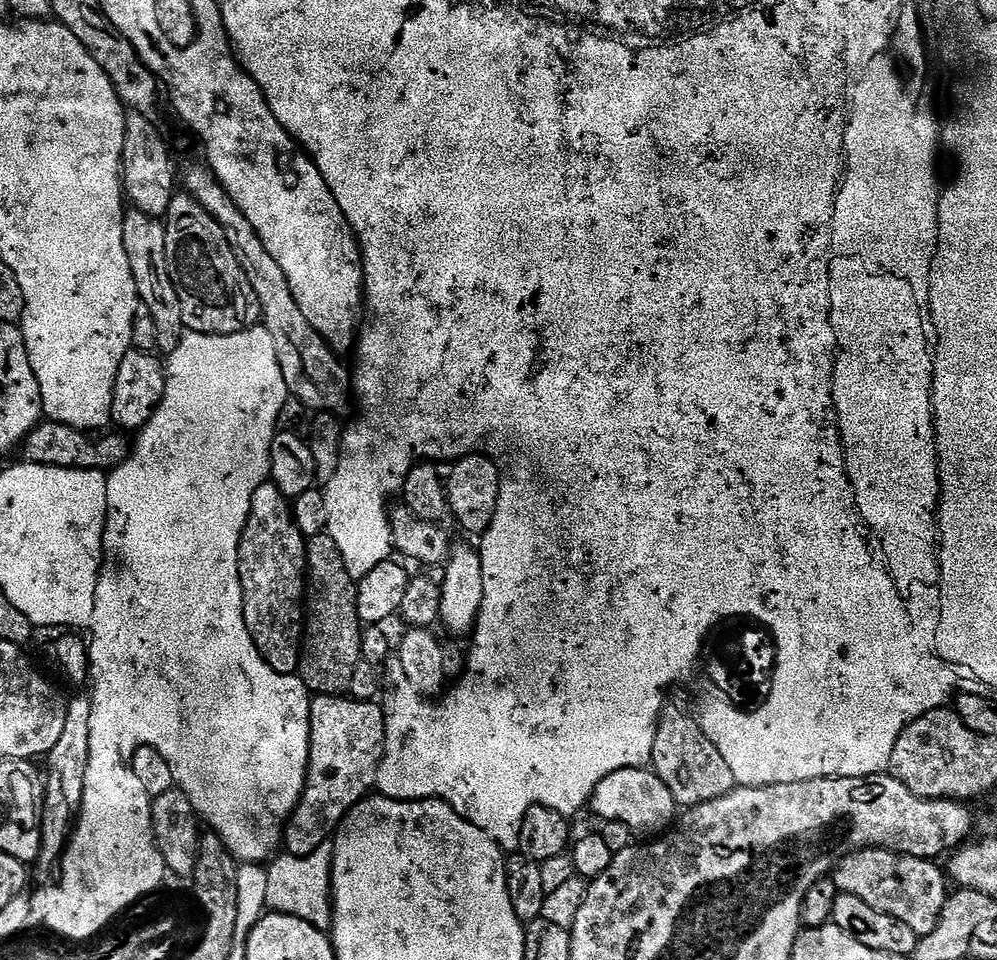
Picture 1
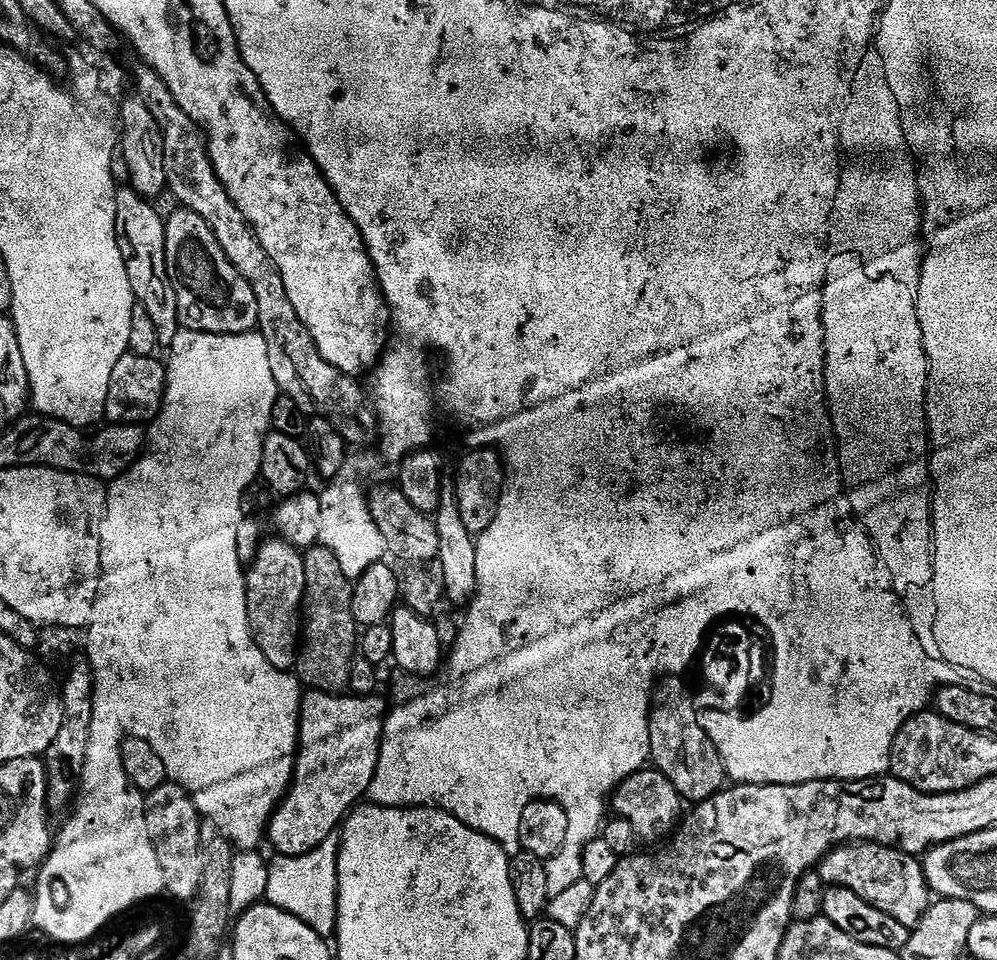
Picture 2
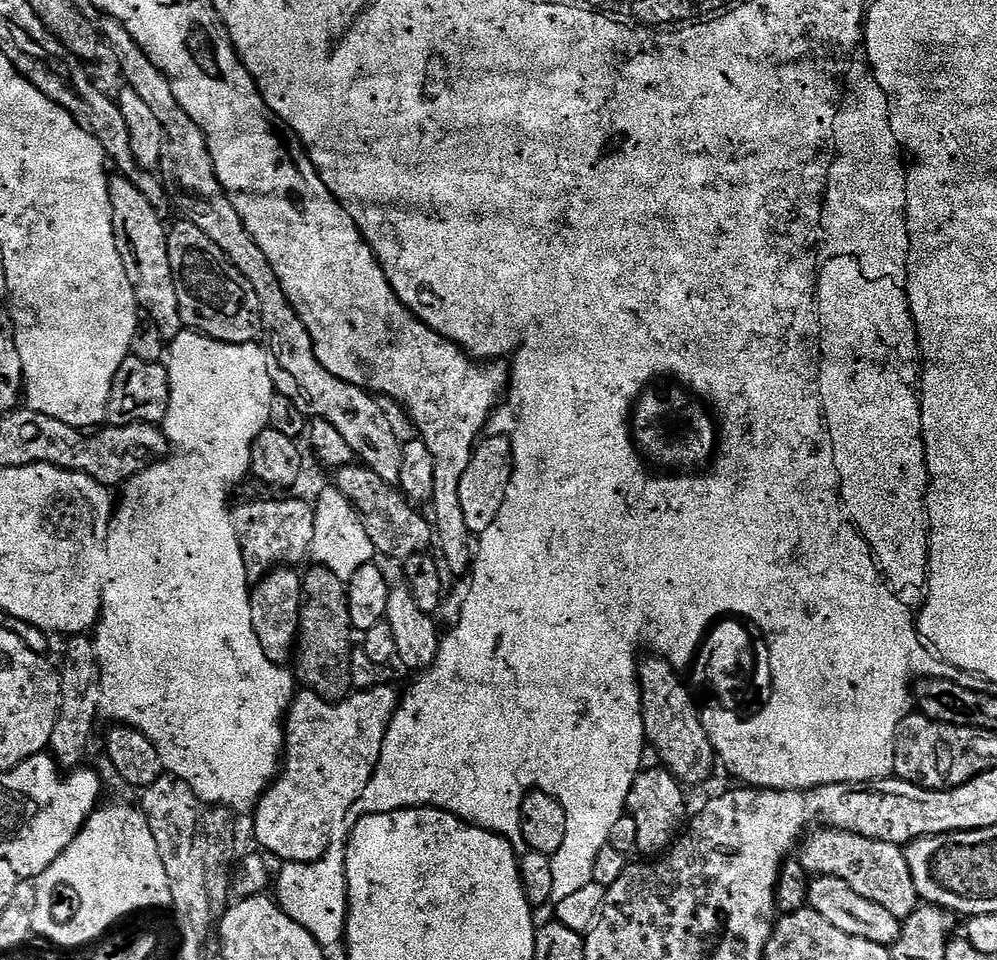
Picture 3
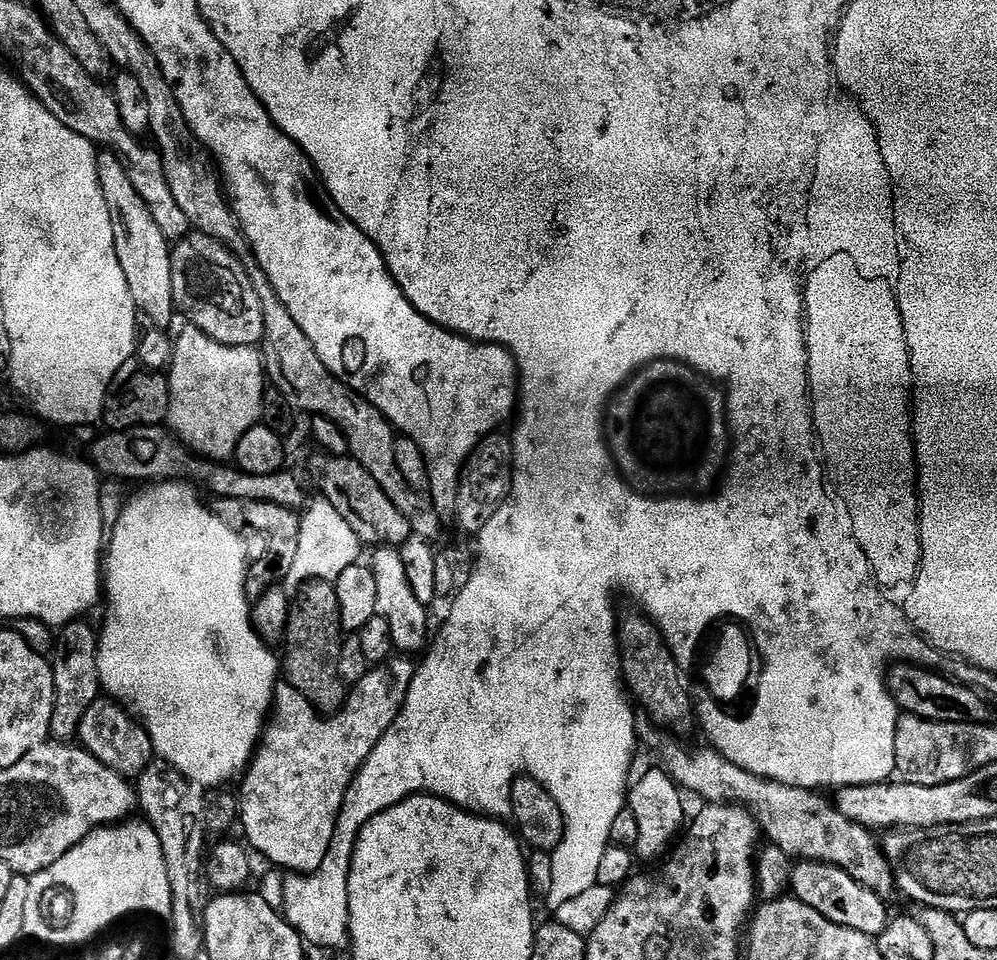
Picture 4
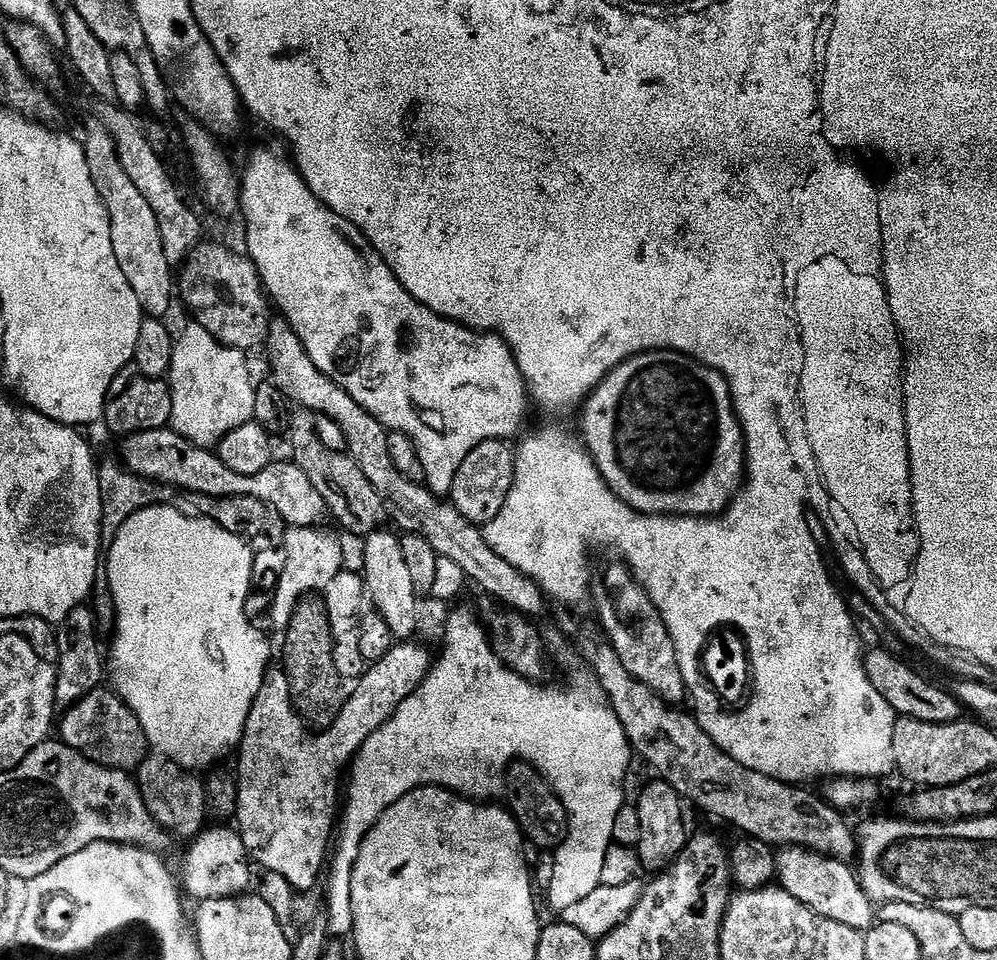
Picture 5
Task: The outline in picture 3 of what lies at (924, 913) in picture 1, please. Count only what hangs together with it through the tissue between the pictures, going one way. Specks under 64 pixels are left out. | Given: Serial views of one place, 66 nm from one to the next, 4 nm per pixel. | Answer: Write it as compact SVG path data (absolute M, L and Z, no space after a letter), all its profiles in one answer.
M820 826L807 833L799 852L798 859L805 872L813 877L842 878L850 890L862 894L862 898L870 898L870 902L878 902L878 906L883 906L900 921L921 907L922 901L904 857L904 848L899 844L878 842L874 838L862 838L858 834Z

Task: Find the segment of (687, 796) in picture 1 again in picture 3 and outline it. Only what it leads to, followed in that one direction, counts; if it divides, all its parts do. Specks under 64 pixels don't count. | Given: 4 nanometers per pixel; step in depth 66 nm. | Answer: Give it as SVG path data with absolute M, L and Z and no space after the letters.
M659 658L641 659L638 664L640 678L640 701L644 707L644 739L660 755L659 763L667 768L681 785L704 784L712 776L712 767L717 767L718 757L712 749L712 739L706 734L700 719L700 709L681 673L673 668L667 660Z

